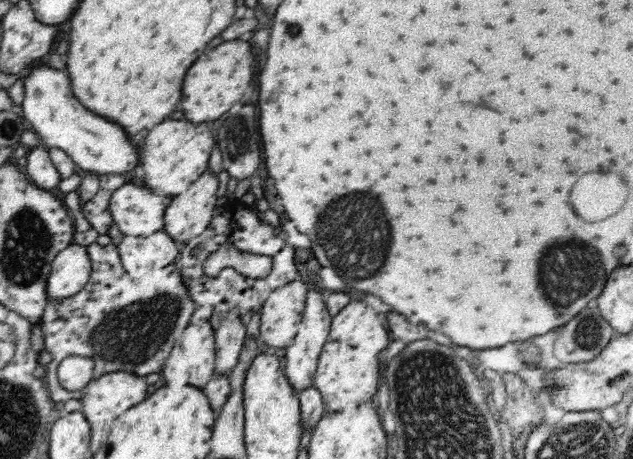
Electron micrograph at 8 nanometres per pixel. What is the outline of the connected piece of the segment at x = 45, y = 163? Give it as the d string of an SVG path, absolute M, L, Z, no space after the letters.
M32 148L27 158L26 173L31 181L44 190L57 187L61 179L59 170L53 165L47 148Z

